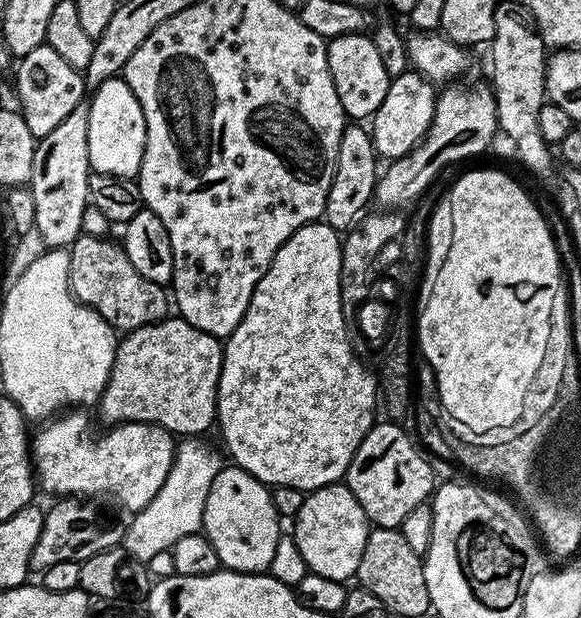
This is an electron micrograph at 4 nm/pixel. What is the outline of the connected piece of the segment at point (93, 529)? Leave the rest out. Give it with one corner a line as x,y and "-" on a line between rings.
59,499
55,506
49,508
43,515
41,539
37,539
37,547
33,547
31,556
32,570
42,571
54,567
57,563
88,561
106,549
116,548
122,542
124,526
114,525
107,517
102,517
95,509
87,505
78,505
75,499

